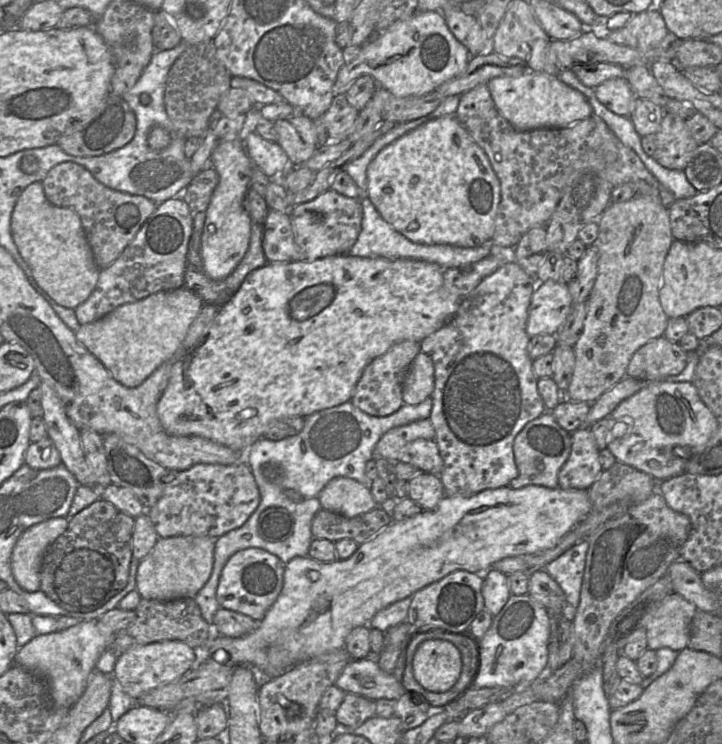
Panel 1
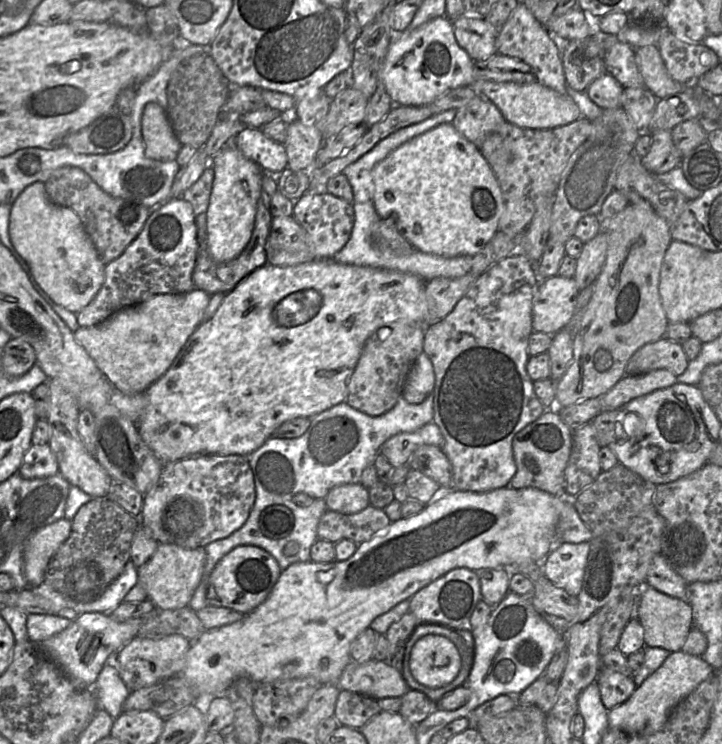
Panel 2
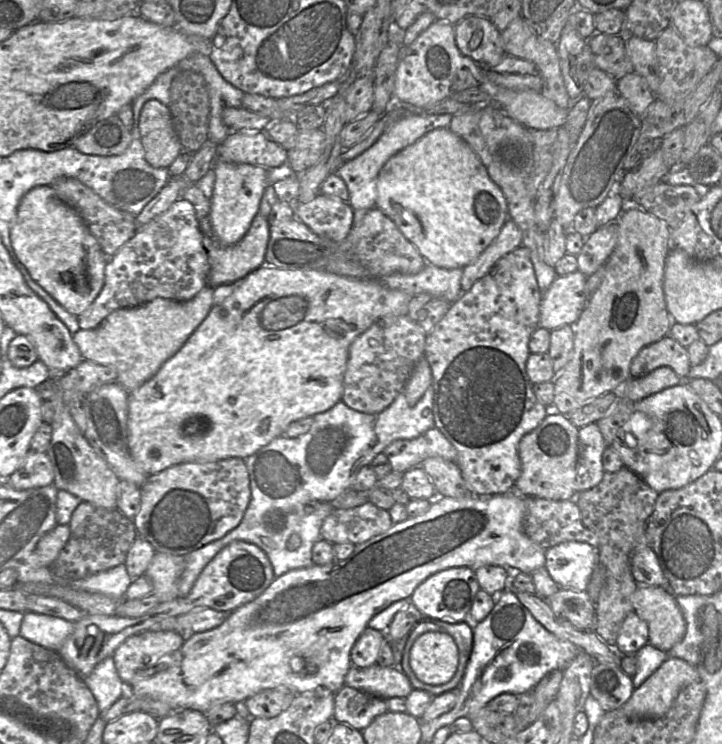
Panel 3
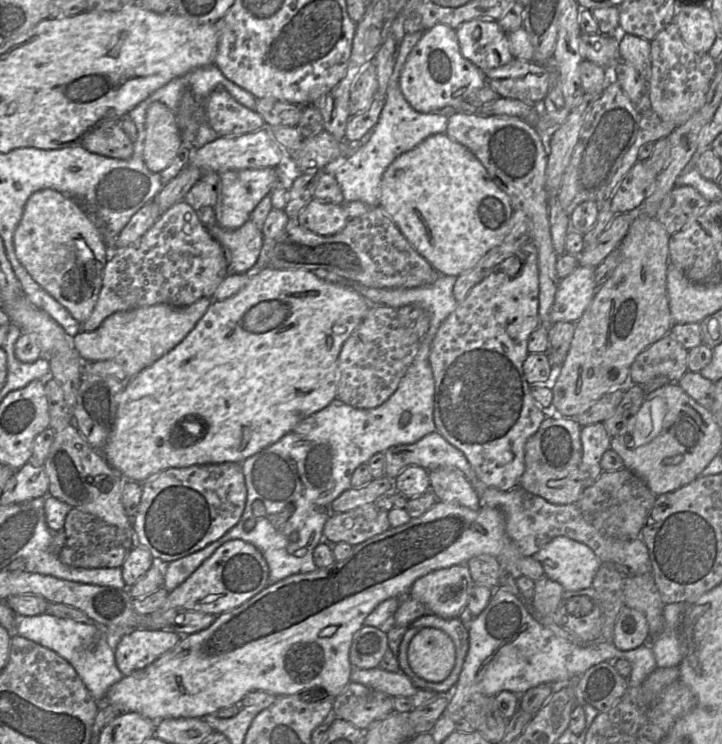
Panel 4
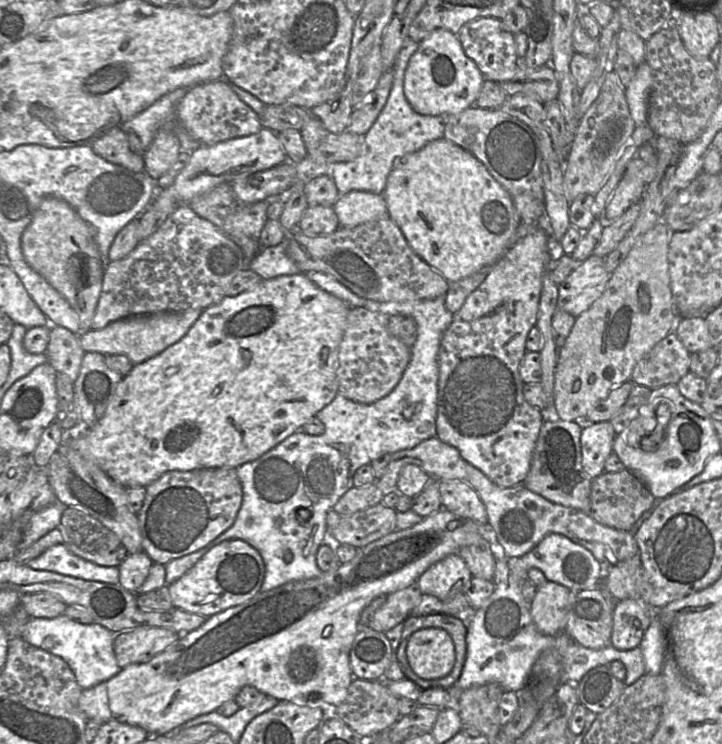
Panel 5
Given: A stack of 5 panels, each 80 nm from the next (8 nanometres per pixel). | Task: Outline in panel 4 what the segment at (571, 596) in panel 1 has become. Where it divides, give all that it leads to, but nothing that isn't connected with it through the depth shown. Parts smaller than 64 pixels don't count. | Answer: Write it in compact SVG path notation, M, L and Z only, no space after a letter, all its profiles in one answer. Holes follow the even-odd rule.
M565 536L554 538L532 557L542 564L545 575L558 582L565 591L591 588L594 577L602 563L587 545Z

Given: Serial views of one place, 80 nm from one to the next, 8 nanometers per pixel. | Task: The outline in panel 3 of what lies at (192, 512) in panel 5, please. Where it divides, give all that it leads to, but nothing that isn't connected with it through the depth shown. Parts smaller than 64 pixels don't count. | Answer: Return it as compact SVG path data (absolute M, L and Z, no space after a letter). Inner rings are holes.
M228 458L209 463L181 463L149 475L140 487L140 509L133 518L137 535L148 541L156 552L184 556L224 537L236 528L249 505L250 479L245 460Z

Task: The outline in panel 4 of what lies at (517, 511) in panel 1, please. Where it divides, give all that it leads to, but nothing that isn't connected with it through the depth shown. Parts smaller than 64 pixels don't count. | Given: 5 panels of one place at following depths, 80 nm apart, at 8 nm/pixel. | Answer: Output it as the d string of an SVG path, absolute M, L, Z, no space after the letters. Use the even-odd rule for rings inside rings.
M437 501L422 516L353 546L344 560L267 585L239 607L218 615L207 629L182 636L174 648L153 663L112 685L105 695L104 703L118 707L121 713L134 712L157 722L213 715L221 709L239 705L245 695L252 691L265 691L279 697L322 688L334 699L351 682L349 652L353 637L364 626L365 618L381 602L405 597L418 578L434 570L467 565L471 558L482 554L491 555L503 564L516 566L520 575L533 581L545 576L542 564L532 556L522 555L508 537L504 515L499 509L481 506L472 510Z

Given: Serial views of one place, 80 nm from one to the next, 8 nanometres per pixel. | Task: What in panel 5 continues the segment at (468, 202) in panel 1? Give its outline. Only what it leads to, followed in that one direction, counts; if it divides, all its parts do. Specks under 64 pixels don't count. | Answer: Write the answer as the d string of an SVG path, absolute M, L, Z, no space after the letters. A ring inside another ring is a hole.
M445 138L431 141L420 150L407 154L397 160L395 166L387 177L383 197L386 202L387 215L398 226L413 252L449 283L454 283L473 275L486 266L494 266L495 263L508 251L508 242L515 229L513 198L491 176L486 167L476 157Z

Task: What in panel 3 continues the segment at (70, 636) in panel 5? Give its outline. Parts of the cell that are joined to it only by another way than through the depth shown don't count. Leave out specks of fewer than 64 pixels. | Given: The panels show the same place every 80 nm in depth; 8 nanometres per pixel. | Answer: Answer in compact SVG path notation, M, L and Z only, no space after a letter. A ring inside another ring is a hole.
M27 611L21 622L19 636L58 652L66 638L72 633L75 623L62 618ZM112 655L104 658L89 675L82 678L92 692L100 712L110 708L126 693L127 685L118 675Z

